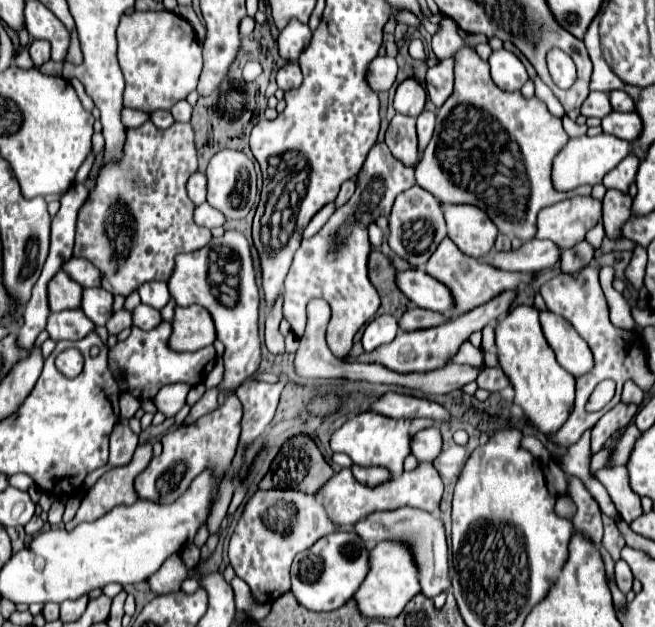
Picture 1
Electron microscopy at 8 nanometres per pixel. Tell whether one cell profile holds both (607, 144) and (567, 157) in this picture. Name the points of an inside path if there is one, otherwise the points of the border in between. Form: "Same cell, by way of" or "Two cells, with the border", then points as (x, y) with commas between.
Same cell, by way of (587, 145)

